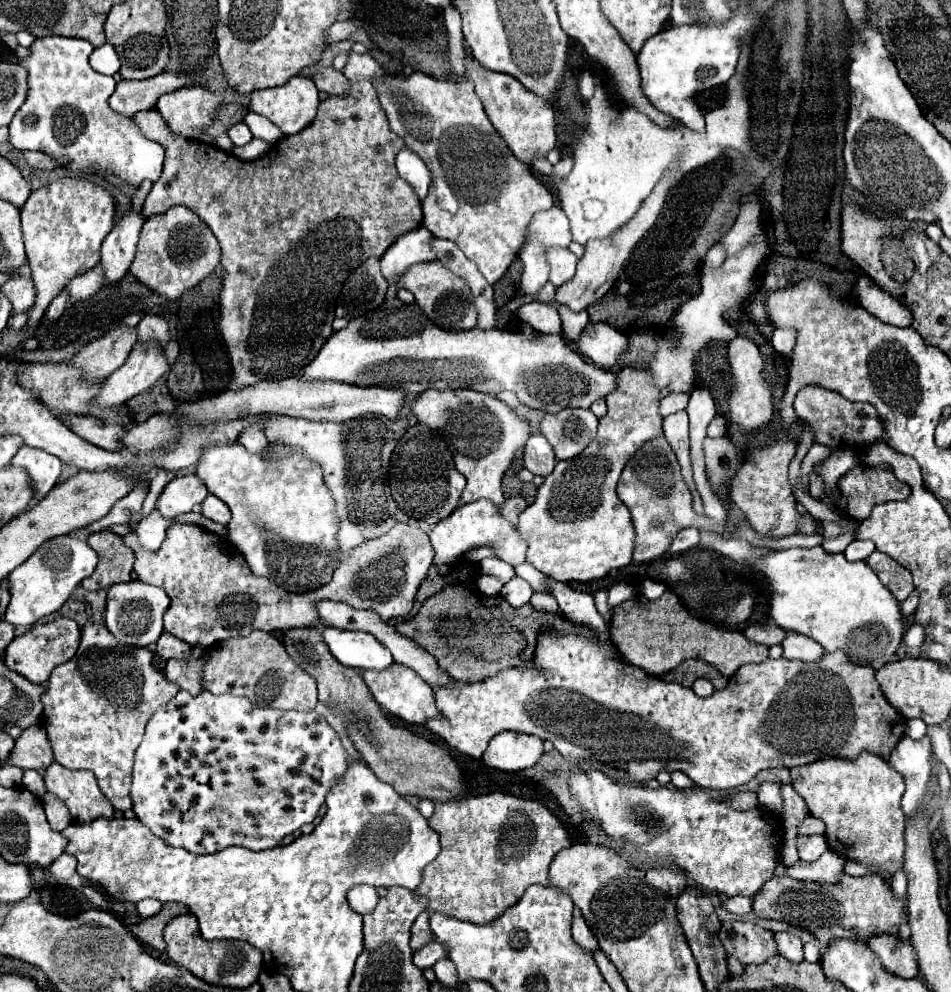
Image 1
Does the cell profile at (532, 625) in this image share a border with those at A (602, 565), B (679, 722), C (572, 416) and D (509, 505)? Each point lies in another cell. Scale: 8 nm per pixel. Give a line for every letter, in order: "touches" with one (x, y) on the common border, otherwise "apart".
A: apart
B: touches (533, 653)
C: apart
D: apart

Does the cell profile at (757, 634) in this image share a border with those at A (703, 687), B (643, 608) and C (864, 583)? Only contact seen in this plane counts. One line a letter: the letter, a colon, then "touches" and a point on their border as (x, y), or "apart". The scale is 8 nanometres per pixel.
A: apart
B: touches (753, 641)
C: touches (778, 626)

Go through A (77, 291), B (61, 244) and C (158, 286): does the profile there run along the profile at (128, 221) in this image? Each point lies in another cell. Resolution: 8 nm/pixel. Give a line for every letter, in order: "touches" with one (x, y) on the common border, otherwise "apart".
A: touches (103, 272)
B: touches (103, 241)
C: touches (136, 244)

